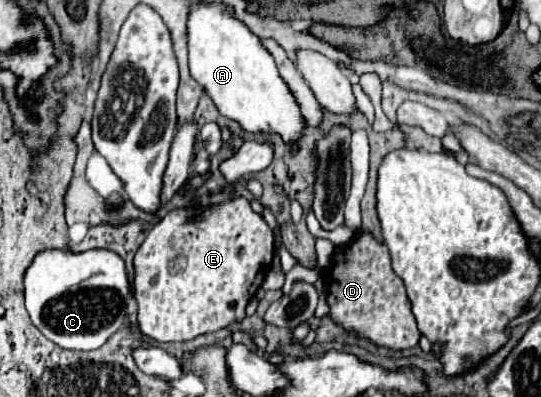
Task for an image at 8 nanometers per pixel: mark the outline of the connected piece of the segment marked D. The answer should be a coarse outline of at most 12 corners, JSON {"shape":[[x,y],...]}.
{"shape":[[359,230],[321,270],[329,318],[379,348],[419,344],[389,250]]}

